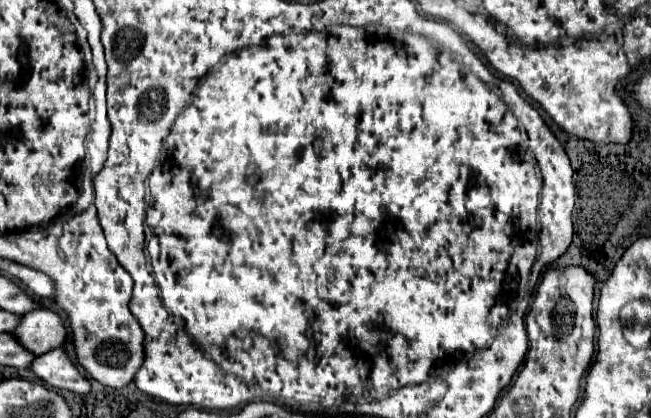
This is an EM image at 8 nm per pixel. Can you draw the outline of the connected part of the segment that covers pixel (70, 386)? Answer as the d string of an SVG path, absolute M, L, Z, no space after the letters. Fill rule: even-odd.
M64 348L36 356L30 364L30 370L54 390L70 390L74 394L90 392L90 382L78 372Z

